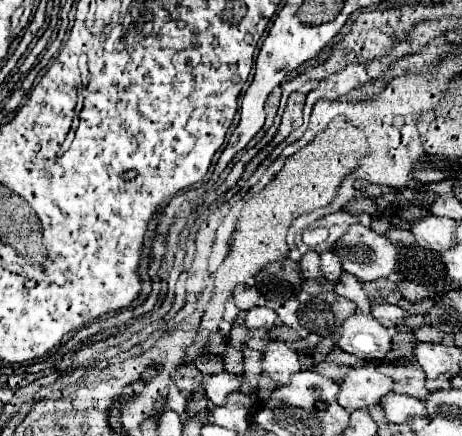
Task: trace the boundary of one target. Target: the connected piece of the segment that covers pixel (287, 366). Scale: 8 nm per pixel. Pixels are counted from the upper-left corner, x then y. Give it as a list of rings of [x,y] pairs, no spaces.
[[[269,342],[263,352],[263,372],[267,372],[277,384],[289,382],[291,374],[299,372],[299,356],[285,342]]]

